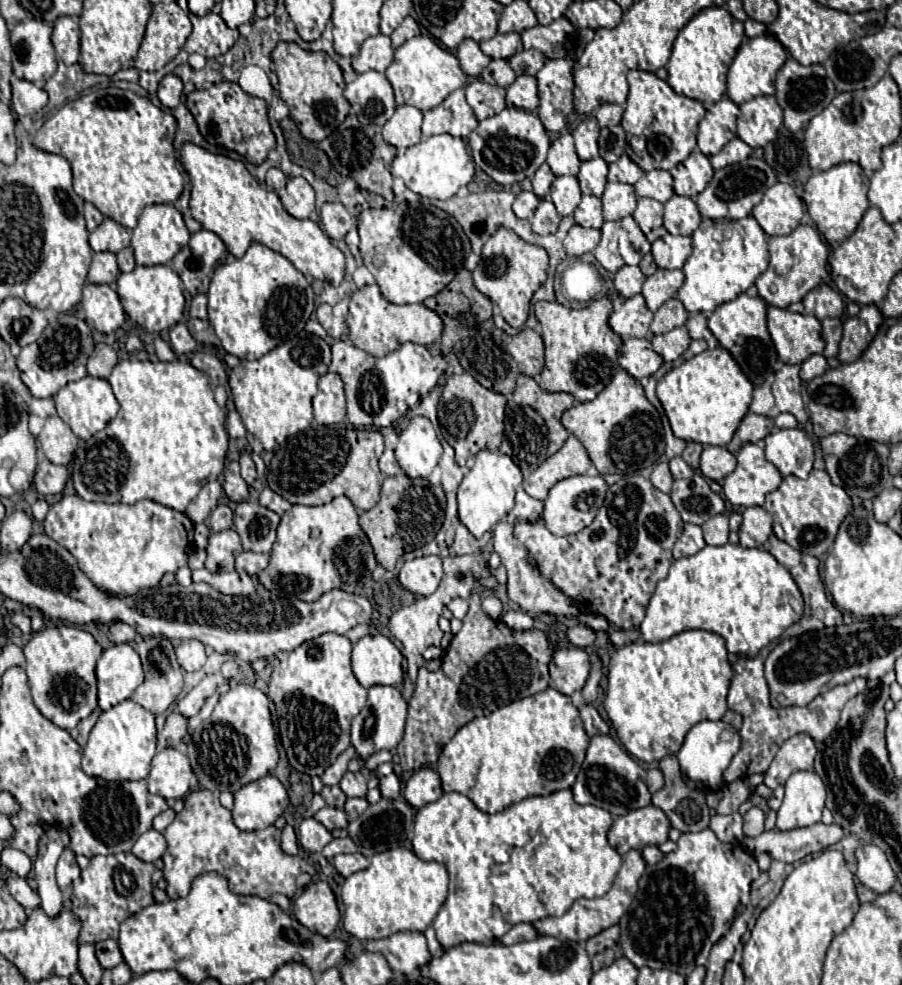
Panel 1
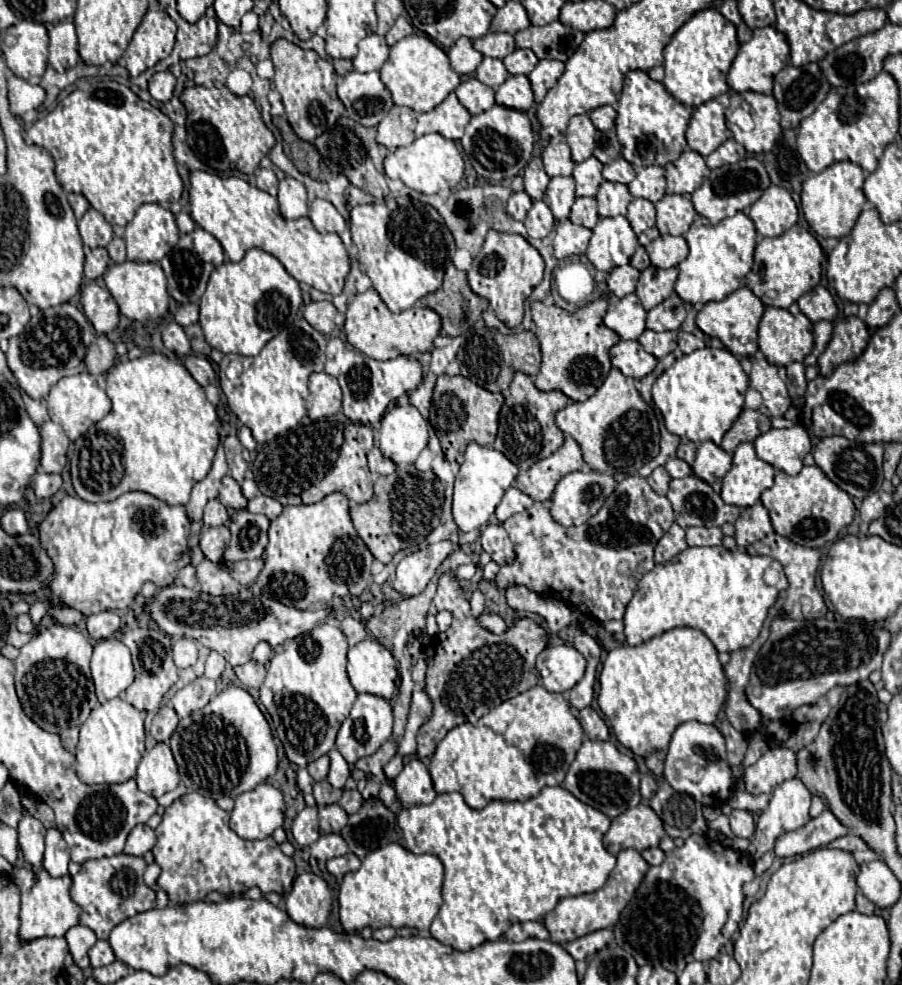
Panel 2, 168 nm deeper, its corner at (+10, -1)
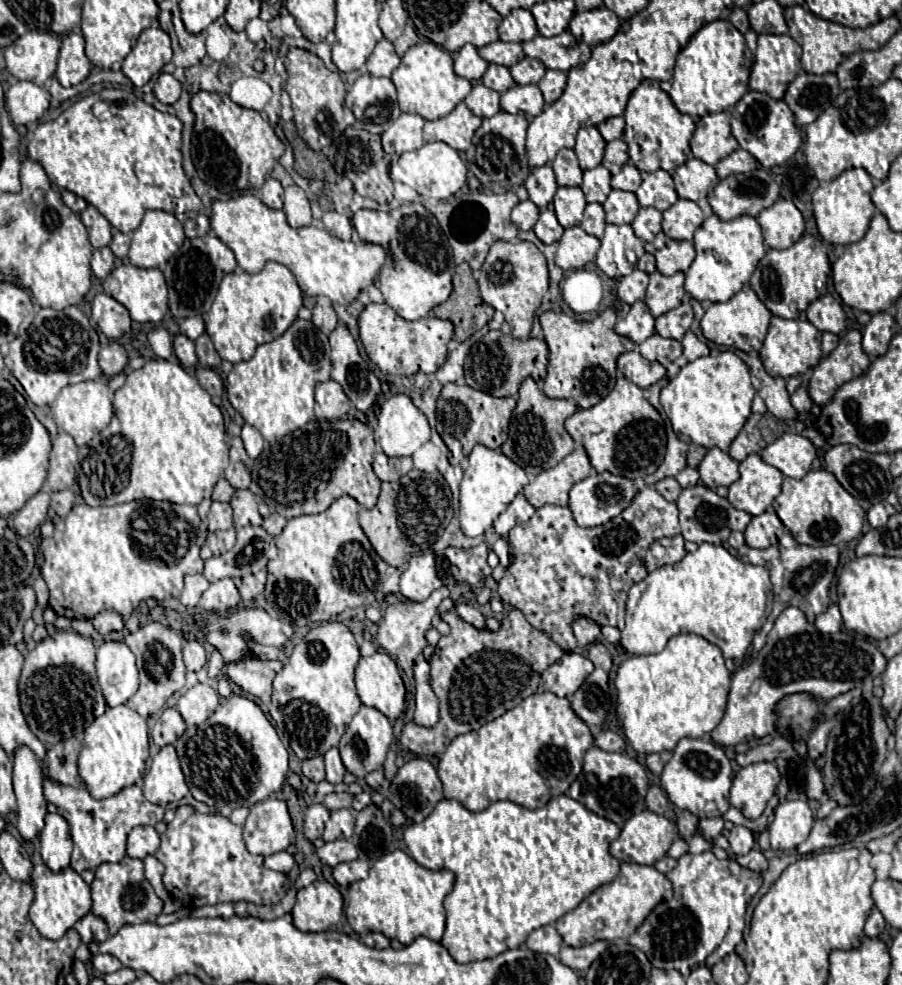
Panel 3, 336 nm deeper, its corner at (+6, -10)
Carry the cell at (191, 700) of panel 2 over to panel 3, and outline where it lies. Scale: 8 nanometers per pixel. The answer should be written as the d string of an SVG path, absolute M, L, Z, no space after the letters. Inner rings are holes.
M196 685L192 689L188 689L176 703L178 713L182 715L182 719L186 721L188 727L192 725L200 725L204 723L204 719L208 719L218 705L218 691L212 689L210 685Z

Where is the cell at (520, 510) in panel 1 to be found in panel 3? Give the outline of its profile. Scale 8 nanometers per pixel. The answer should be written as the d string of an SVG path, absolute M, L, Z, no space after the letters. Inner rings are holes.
M518 493L516 499L508 505L508 509L494 521L494 529L496 529L498 535L506 537L508 531L510 531L514 525L518 525L518 523L522 523L522 521L528 521L534 513L536 513L536 509L526 501L526 497L524 497L522 493Z

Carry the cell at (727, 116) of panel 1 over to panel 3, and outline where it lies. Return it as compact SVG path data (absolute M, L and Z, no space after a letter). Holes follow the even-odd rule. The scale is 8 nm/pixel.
M726 113L704 115L690 141L694 157L708 165L716 165L722 157L738 149L738 141L730 133L730 119Z

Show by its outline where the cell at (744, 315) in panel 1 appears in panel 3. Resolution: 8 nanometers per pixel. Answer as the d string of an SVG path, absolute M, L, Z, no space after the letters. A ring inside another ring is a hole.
M746 285L730 301L726 301L726 303L712 303L708 307L708 311L704 313L700 325L702 325L704 337L708 341L712 341L712 343L726 345L726 347L732 347L732 349L740 349L744 353L756 353L762 347L762 341L766 337L770 319L772 319L772 313L756 297L756 293L752 291L752 287Z

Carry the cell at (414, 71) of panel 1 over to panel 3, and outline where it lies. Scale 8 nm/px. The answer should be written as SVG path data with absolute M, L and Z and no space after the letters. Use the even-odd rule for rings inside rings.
M418 43L410 47L398 69L392 73L392 83L398 91L398 105L404 113L416 113L428 121L448 115L472 89L468 79L456 77L452 69L452 57L448 51L436 47L434 43Z

